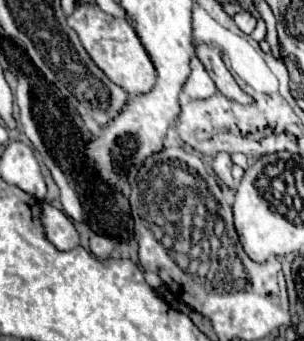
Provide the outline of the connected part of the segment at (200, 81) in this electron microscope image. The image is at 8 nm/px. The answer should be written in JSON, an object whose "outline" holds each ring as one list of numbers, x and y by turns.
{"outline":[[191,57,191,75,189,75,183,91,191,99,209,99,217,93,215,83,211,81,211,77,207,75,203,63,197,57]]}

